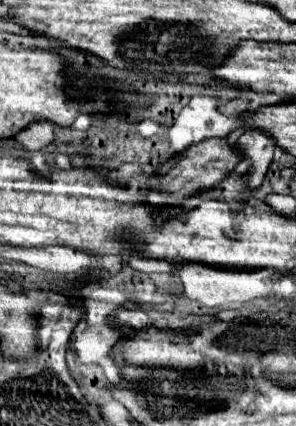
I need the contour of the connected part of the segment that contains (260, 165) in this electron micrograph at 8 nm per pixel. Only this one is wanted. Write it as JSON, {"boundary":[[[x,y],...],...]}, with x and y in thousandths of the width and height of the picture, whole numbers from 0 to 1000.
{"boundary":[[[834,303],[807,317],[807,326],[780,326],[780,336],[807,340],[807,350],[834,350],[828,373],[848,373],[841,439],[848,444],[875,439],[889,425],[889,411],[902,406],[922,378],[922,354],[936,345],[929,322],[916,322],[909,312],[889,312],[882,303]]]}

